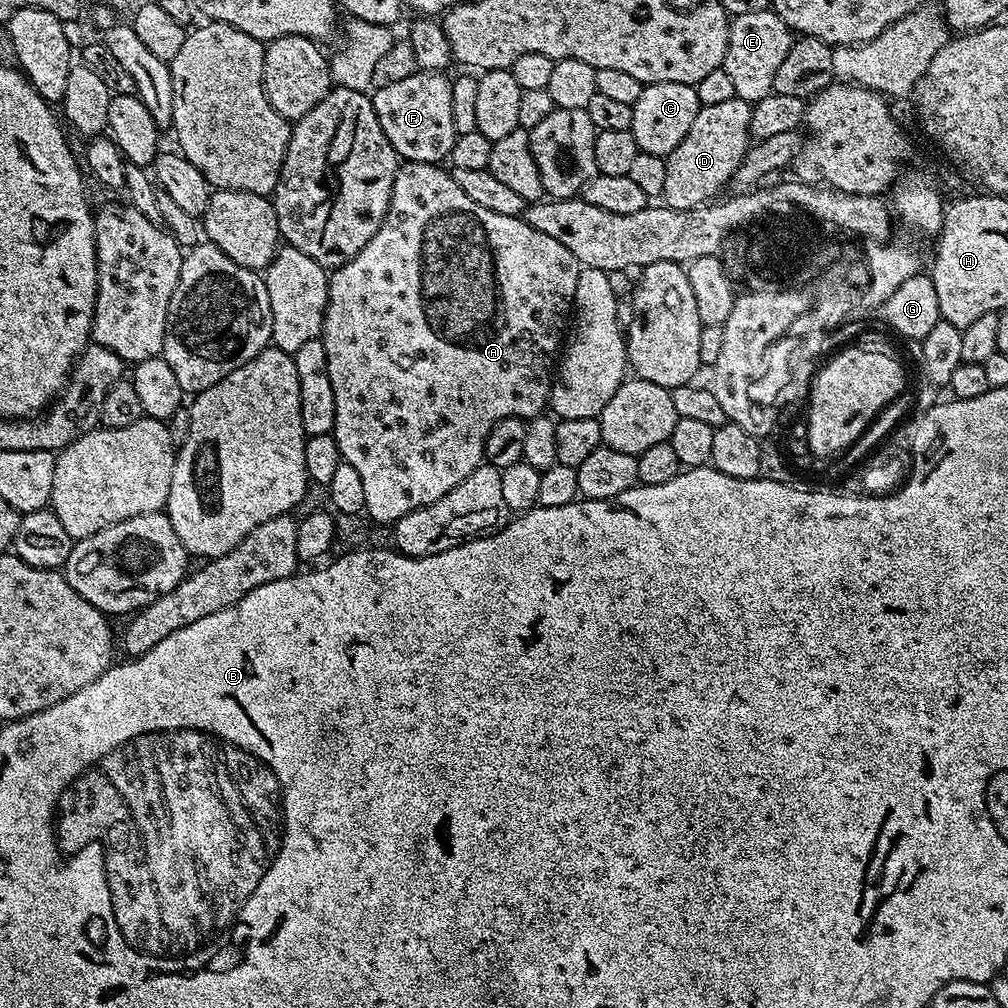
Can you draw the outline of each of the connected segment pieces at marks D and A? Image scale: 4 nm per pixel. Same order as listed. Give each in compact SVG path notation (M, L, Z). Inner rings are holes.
M733 99L702 106L698 110L694 126L690 126L686 138L682 138L682 142L678 142L676 149L666 157L666 186L662 200L667 207L678 210L698 208L701 204L715 201L725 191L729 178L734 174L734 170L738 170L742 158L748 153L751 117L752 104L747 100Z
M401 163L394 178L388 213L378 234L362 246L353 260L335 269L328 278L328 305L324 311L322 339L326 350L326 370L330 374L330 386L334 389L334 426L330 435L338 442L341 461L358 470L362 478L364 512L369 521L377 525L395 525L397 520L410 514L410 510L418 510L454 490L454 486L458 486L458 482L462 482L462 478L466 478L466 474L473 472L484 460L486 434L494 430L494 422L502 422L502 418L511 416L529 421L549 407L554 365L562 348L560 335L564 332L564 315L573 311L581 285L581 265L574 254L566 250L566 246L534 230L523 219L494 214L494 210L478 206L478 202L466 198L462 186L454 182L451 171L443 172L442 169L435 164Z

